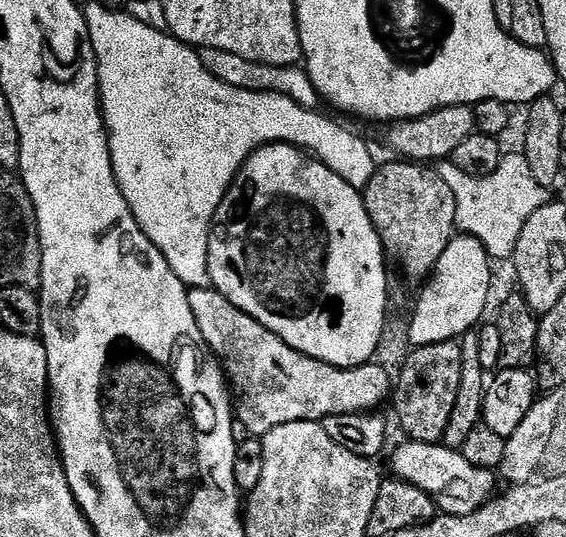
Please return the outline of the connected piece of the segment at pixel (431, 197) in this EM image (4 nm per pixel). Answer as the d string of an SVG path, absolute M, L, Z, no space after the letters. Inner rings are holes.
M397 159L393 164L377 167L362 195L366 214L370 214L385 253L404 267L410 279L423 281L435 270L442 252L458 232L454 194L437 169L424 162Z

